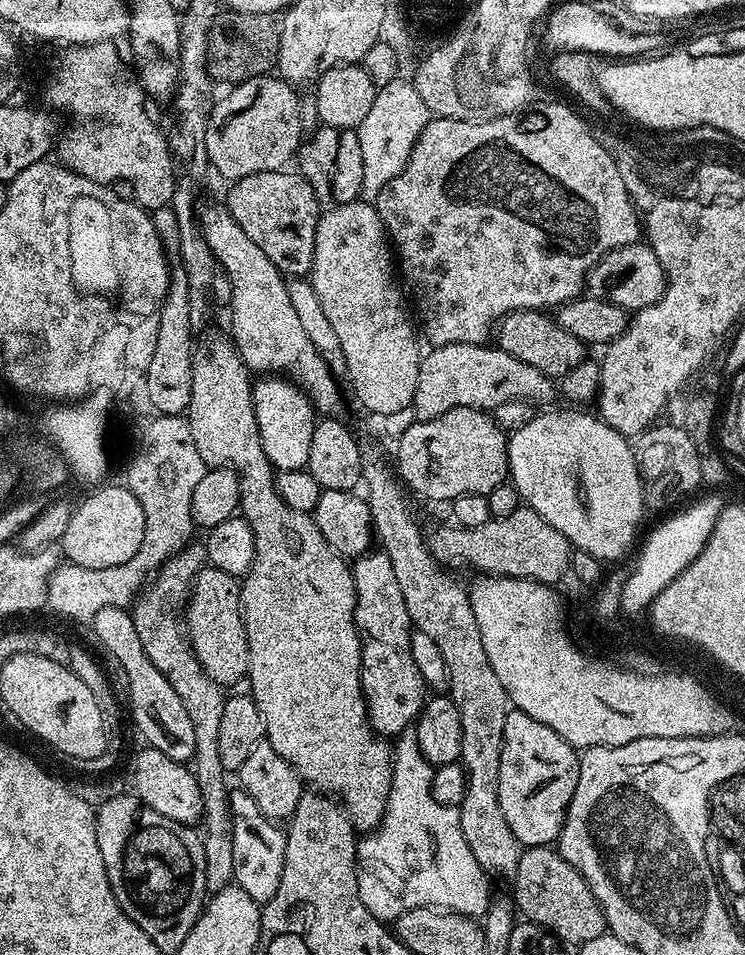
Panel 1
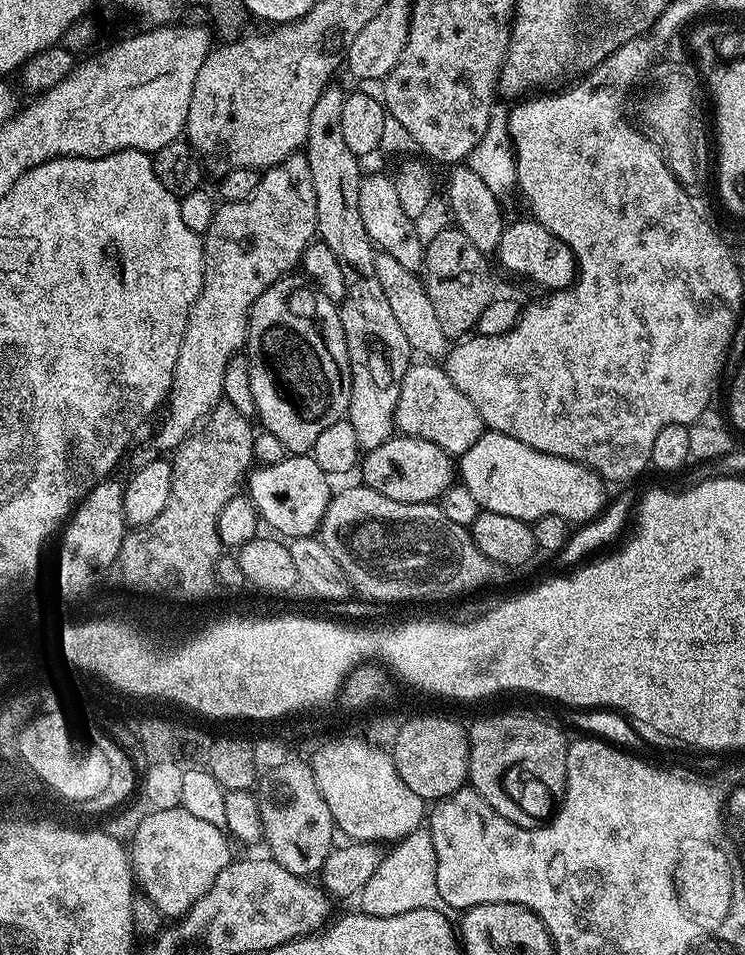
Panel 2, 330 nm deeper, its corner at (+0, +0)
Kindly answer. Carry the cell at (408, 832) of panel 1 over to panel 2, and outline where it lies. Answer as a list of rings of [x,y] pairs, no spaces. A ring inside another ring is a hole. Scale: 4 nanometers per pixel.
[[[421,826],[395,845],[391,853],[385,855],[384,861],[374,870],[370,882],[361,890],[359,907],[368,916],[393,916],[406,914],[406,910],[438,910],[444,912],[446,905],[442,894],[438,894],[436,881],[436,855],[432,834],[427,827]]]

